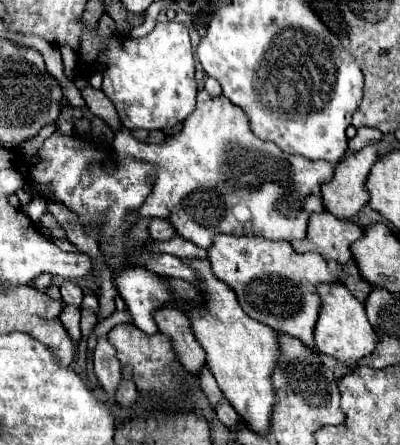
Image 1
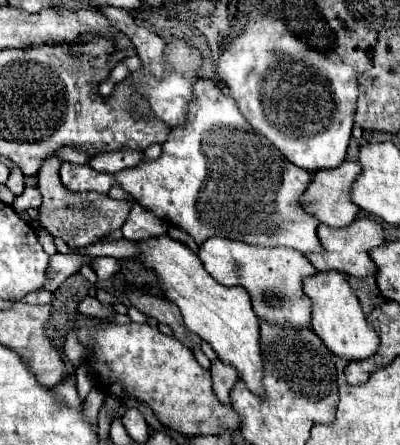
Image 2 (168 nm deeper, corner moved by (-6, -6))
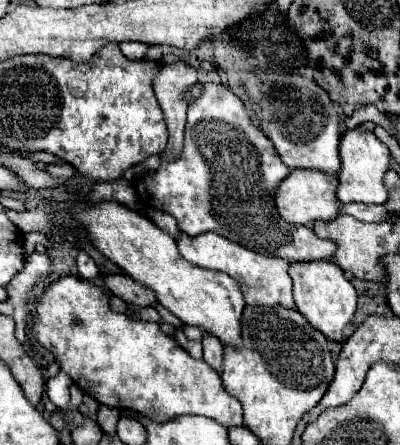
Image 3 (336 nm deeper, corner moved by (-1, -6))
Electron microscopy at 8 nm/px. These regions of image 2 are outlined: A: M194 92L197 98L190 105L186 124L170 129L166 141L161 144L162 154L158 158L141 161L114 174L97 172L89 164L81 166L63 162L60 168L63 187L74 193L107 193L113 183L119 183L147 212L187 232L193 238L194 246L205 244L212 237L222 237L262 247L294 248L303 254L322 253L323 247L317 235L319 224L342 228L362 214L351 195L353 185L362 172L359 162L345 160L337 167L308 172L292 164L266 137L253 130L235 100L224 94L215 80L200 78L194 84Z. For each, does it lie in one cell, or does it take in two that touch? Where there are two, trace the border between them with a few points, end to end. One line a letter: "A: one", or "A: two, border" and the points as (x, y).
A: two, border (314, 173), (308, 187), (300, 197), (300, 202), (306, 210), (321, 222)

